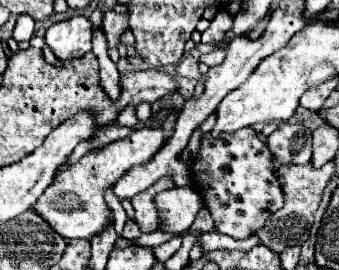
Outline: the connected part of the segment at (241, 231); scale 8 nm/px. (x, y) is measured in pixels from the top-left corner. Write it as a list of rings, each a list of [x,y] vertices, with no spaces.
[[[244,127],[234,133],[222,133],[220,137],[214,137],[212,133],[202,133],[200,151],[190,161],[190,179],[192,179],[190,185],[208,203],[206,207],[214,219],[214,229],[218,233],[230,235],[232,239],[246,239],[252,233],[256,233],[258,229],[262,229],[266,219],[284,205],[284,191],[278,181],[274,163],[276,163],[276,159],[272,155],[272,151],[268,149],[268,145],[264,141],[258,139],[258,133],[254,127]]]

